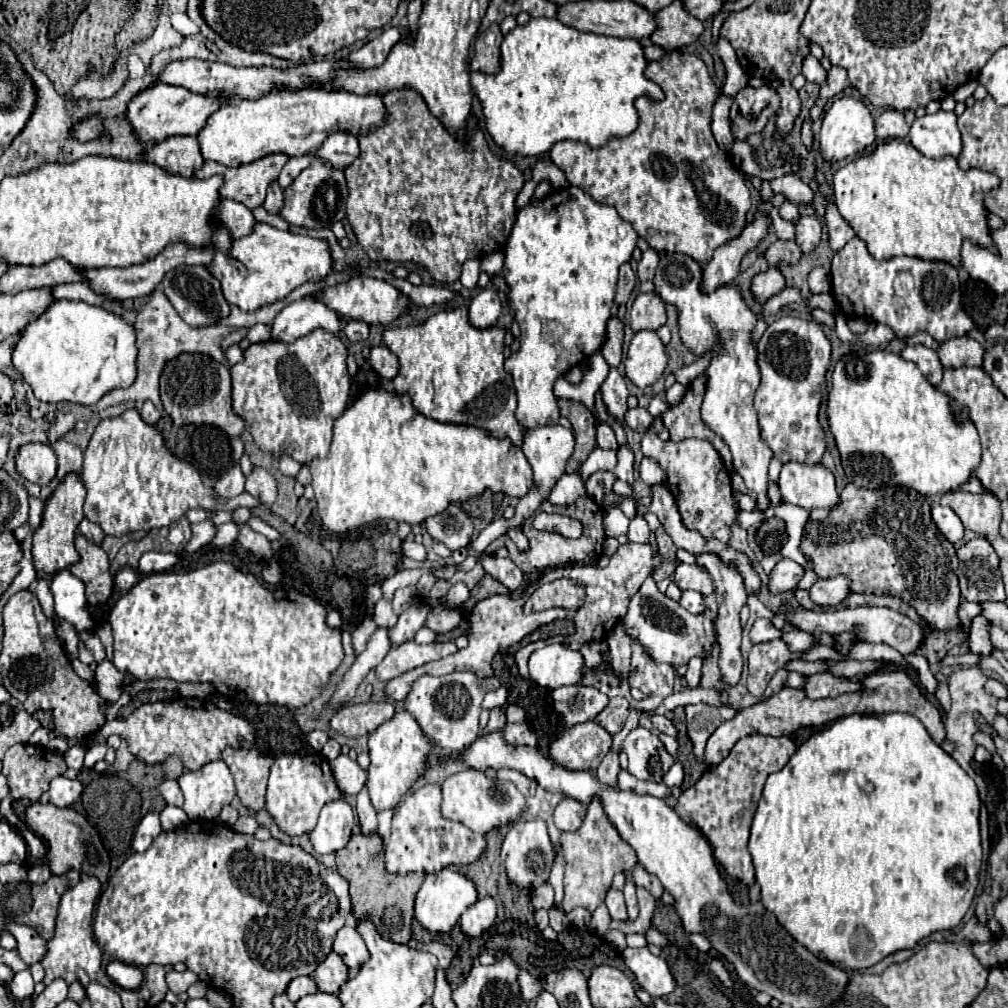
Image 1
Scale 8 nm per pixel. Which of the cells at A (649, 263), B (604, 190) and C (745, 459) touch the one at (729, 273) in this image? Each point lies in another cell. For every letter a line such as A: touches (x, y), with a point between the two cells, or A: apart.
A: apart
B: touches (727, 241)
C: touches (715, 288)

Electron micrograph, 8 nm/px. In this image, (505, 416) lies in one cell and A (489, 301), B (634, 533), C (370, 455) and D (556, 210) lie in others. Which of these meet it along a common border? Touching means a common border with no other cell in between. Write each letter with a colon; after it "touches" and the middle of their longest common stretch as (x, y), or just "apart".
A: touches (473, 324)
B: apart
C: touches (452, 423)
D: touches (516, 395)

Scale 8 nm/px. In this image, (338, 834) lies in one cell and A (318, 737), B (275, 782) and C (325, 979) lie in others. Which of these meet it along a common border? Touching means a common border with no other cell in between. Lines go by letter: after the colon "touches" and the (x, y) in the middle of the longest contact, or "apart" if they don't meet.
A: apart
B: touches (321, 810)
C: apart

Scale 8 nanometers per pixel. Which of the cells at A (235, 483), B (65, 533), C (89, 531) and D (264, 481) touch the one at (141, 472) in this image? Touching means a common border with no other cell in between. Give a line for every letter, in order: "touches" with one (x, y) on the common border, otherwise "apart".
A: touches (225, 497)
B: touches (85, 496)
C: touches (96, 523)
D: touches (253, 496)

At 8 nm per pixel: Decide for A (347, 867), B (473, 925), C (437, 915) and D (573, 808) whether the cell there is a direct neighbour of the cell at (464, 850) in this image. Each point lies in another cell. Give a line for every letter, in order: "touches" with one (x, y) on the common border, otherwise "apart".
A: touches (397, 872)
B: apart
C: touches (440, 869)
D: apart

